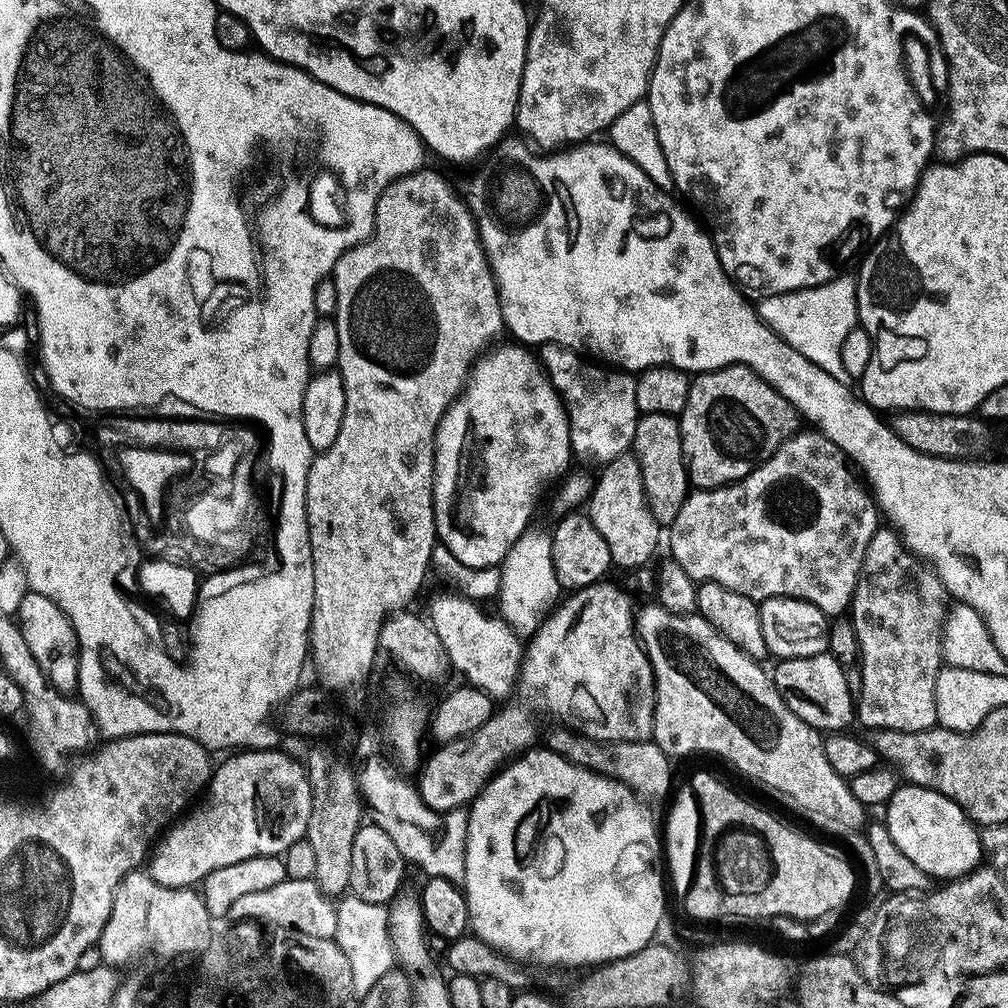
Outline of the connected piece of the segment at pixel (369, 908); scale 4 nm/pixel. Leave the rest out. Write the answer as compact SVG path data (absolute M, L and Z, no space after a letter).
M348 894L339 899L336 913L338 914L338 926L334 938L350 961L354 979L354 994L361 998L374 988L374 984L384 974L393 969L396 960L392 937L388 934L388 910L383 904L365 902L362 898Z

